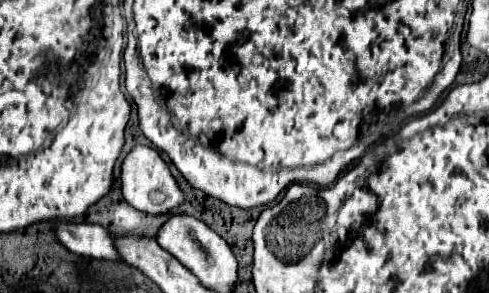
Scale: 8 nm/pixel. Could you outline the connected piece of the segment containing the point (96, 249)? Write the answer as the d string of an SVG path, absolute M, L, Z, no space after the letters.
M62 221L56 225L56 235L60 243L74 255L102 261L122 261L114 245L114 235L102 225Z

